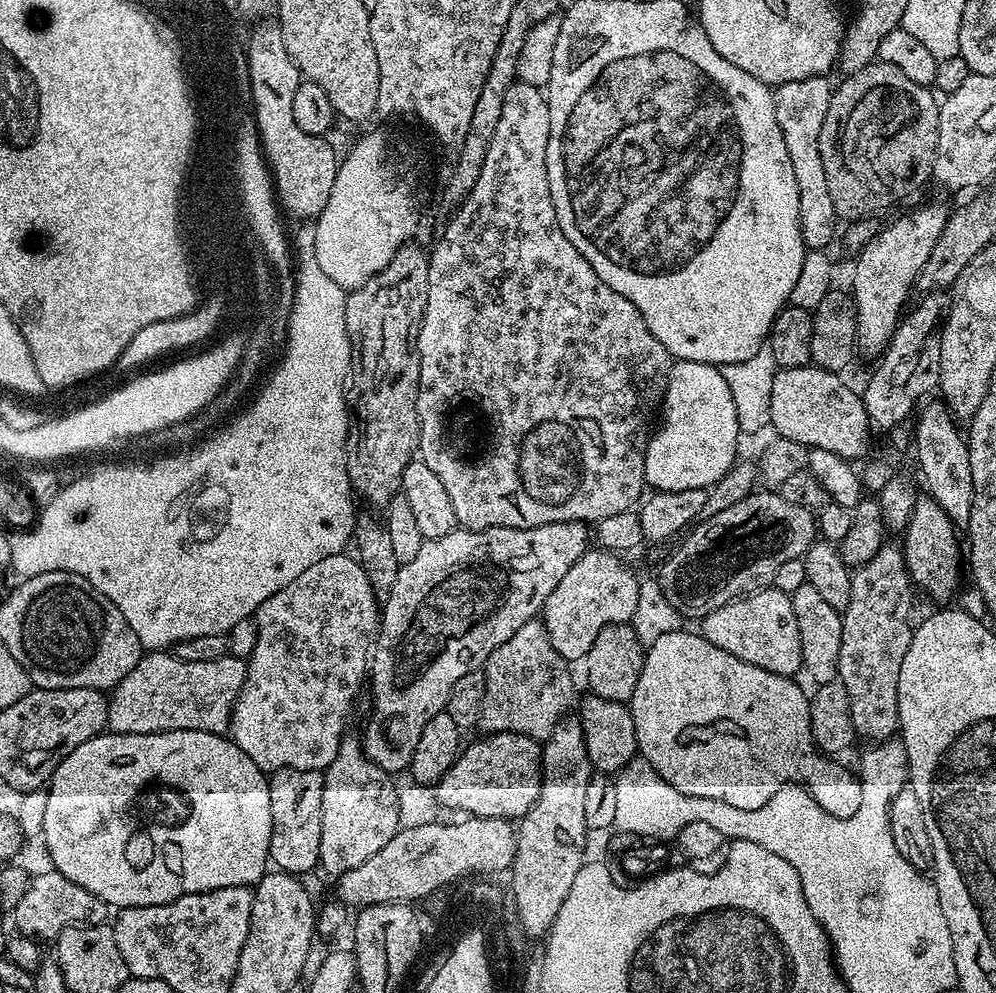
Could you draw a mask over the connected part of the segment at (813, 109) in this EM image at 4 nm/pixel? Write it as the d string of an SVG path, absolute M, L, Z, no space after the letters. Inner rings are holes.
M827 75L800 78L798 82L775 85L772 101L776 107L778 130L786 142L790 166L794 168L794 179L798 184L798 218L805 249L824 250L836 236L838 217L830 190L826 187L826 170L822 170L822 154L818 150L818 134L822 134L822 122L830 106L833 85L828 84Z

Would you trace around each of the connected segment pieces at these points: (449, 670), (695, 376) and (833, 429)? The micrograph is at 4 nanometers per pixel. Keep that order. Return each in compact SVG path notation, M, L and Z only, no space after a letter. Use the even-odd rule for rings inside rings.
M580 520L578 522L550 522L546 526L533 528L487 528L481 532L457 526L453 532L446 534L443 538L425 540L413 561L401 564L397 581L394 582L387 599L383 601L378 631L370 649L372 713L368 716L368 725L364 728L364 736L362 735L364 753L370 758L370 762L374 762L381 770L389 774L397 774L396 772L400 771L403 773L408 763L414 758L414 746L418 746L418 738L422 738L422 729L426 726L426 722L430 722L434 714L447 709L450 690L454 690L454 682L458 682L458 678L466 674L481 671L488 663L490 654L494 654L494 650L502 646L502 642L514 638L515 632L522 626L526 626L526 622L537 619L541 615L546 598L550 598L550 590L554 590L554 586L562 582L566 570L570 570L570 566L574 566L574 562L578 562L578 558L582 558L589 548L590 528Z
M676 360L668 374L658 423L648 437L645 485L658 492L707 490L737 463L736 443L740 439L734 394L726 386L723 371L715 364Z
M809 366L806 368L781 368L777 371L770 390L771 427L776 436L790 438L795 444L803 444L805 448L821 448L830 450L830 454L838 454L845 458L864 456L868 452L868 432L870 425L864 397L859 391L844 385L843 375L827 372L824 368Z

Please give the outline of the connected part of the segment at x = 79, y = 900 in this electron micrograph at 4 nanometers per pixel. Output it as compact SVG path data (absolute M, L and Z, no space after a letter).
M47 870L31 877L26 894L18 901L18 906L11 909L10 916L16 923L15 931L21 936L31 936L37 941L55 941L62 930L73 928L75 924L102 924L109 919L110 906L98 898L98 894L90 894L90 890L82 890L78 882L70 882L61 872Z

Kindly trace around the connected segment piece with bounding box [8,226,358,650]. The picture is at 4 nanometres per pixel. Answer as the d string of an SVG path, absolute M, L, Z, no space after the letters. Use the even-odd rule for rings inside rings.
M300 226L290 240L291 255L294 257L294 273L296 276L296 293L293 296L292 312L289 314L286 343L282 348L284 357L280 365L272 372L272 377L264 384L264 389L256 396L256 401L241 414L237 420L232 420L221 432L212 437L201 439L195 446L180 450L177 456L160 454L157 460L149 464L104 464L77 480L72 480L61 487L60 500L50 502L43 507L38 519L31 528L23 534L9 535L10 562L16 565L17 577L27 578L46 574L47 572L69 572L78 574L90 582L118 610L122 610L122 618L130 622L130 630L138 634L138 642L144 650L168 650L190 638L202 638L206 634L224 636L238 622L255 617L258 606L266 602L278 590L290 586L298 574L310 570L314 562L322 562L322 558L341 555L344 547L349 547L352 529L356 527L358 509L352 505L354 493L348 477L346 466L346 446L348 445L348 425L350 409L346 399L346 385L350 380L350 369L353 367L352 343L348 340L346 330L346 290L333 282L318 263L318 254L314 254L316 229L312 226Z

